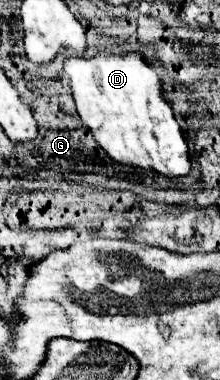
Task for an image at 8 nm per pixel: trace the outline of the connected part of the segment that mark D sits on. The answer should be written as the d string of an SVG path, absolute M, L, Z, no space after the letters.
M101 50L93 58L67 58L65 72L77 114L113 162L157 170L165 176L185 176L191 172L189 148L171 104L163 98L163 82L155 62L147 62L139 52L113 54Z

